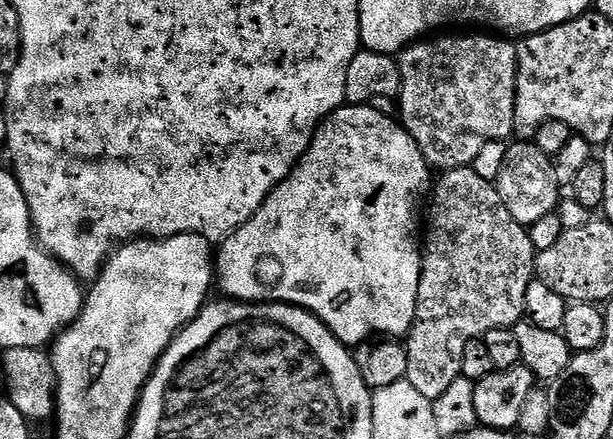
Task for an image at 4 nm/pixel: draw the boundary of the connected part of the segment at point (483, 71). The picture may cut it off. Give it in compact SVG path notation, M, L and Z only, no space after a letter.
M497 34L485 35L489 36L441 36L438 40L429 38L409 45L400 53L399 122L407 134L415 138L415 146L423 150L423 158L430 169L470 167L475 158L479 158L479 150L483 150L487 142L508 141L513 136L517 97L517 44Z

